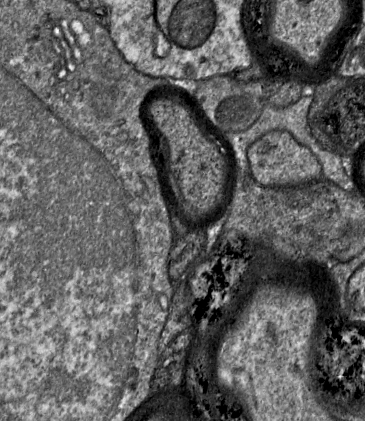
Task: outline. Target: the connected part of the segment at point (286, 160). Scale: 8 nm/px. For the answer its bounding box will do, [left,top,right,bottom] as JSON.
[247,130,322,187]

